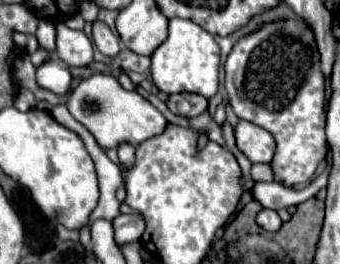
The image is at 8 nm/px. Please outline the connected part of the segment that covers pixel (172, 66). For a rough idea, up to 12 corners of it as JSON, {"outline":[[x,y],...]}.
{"outline":[[171,18],[151,56],[165,94],[211,98],[219,46],[191,20]]}

